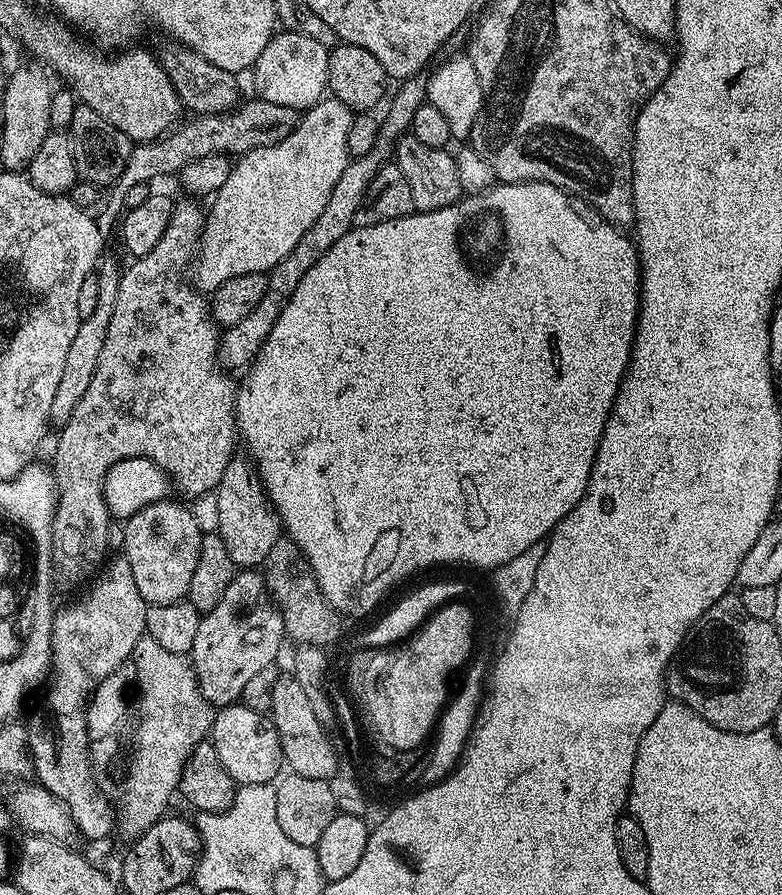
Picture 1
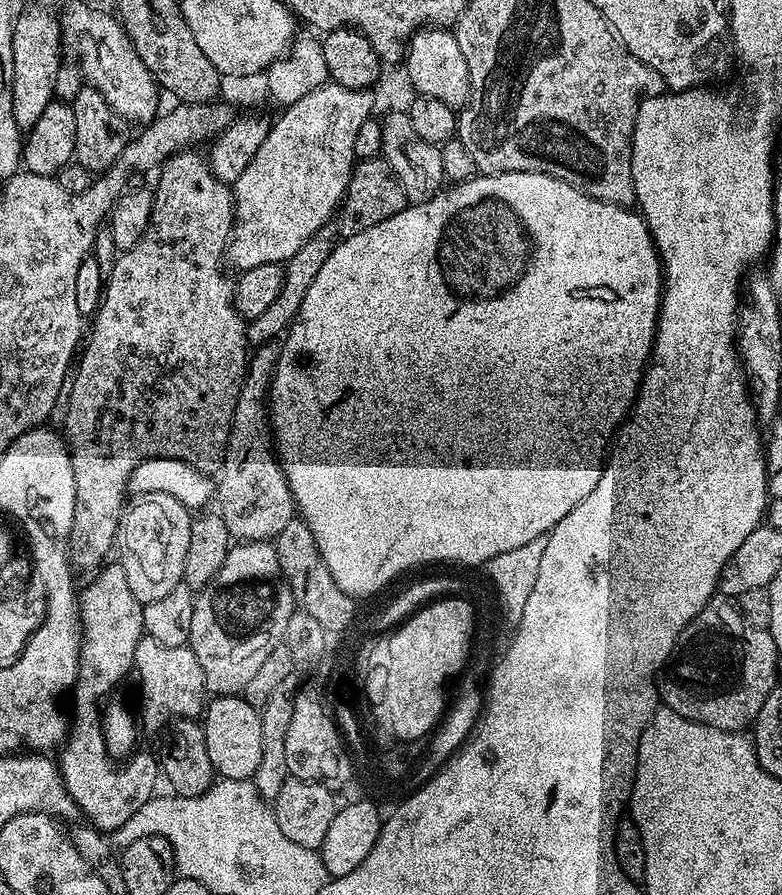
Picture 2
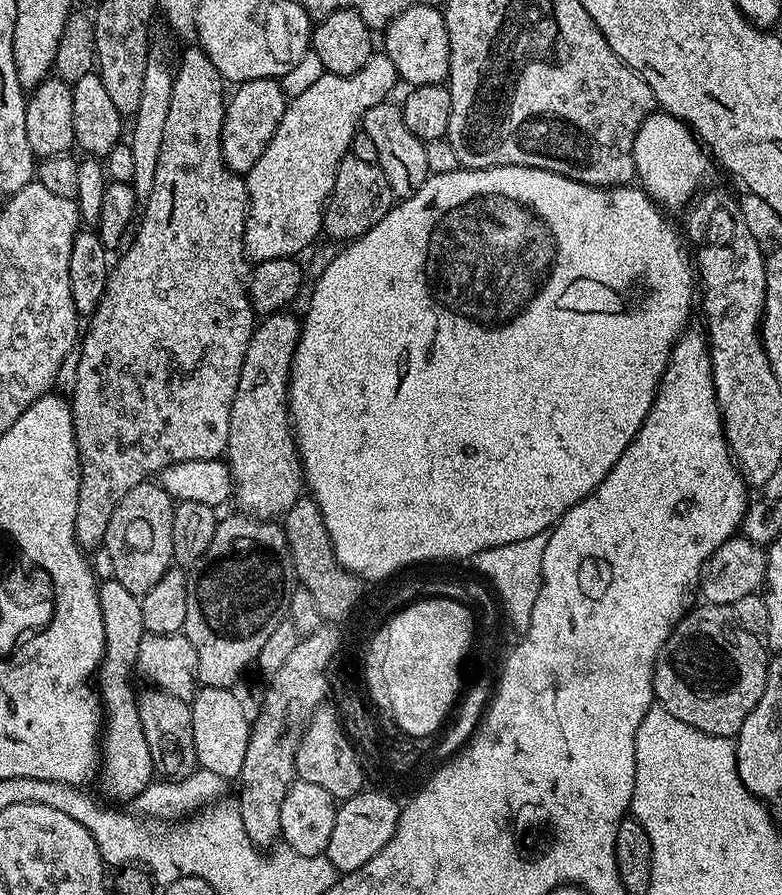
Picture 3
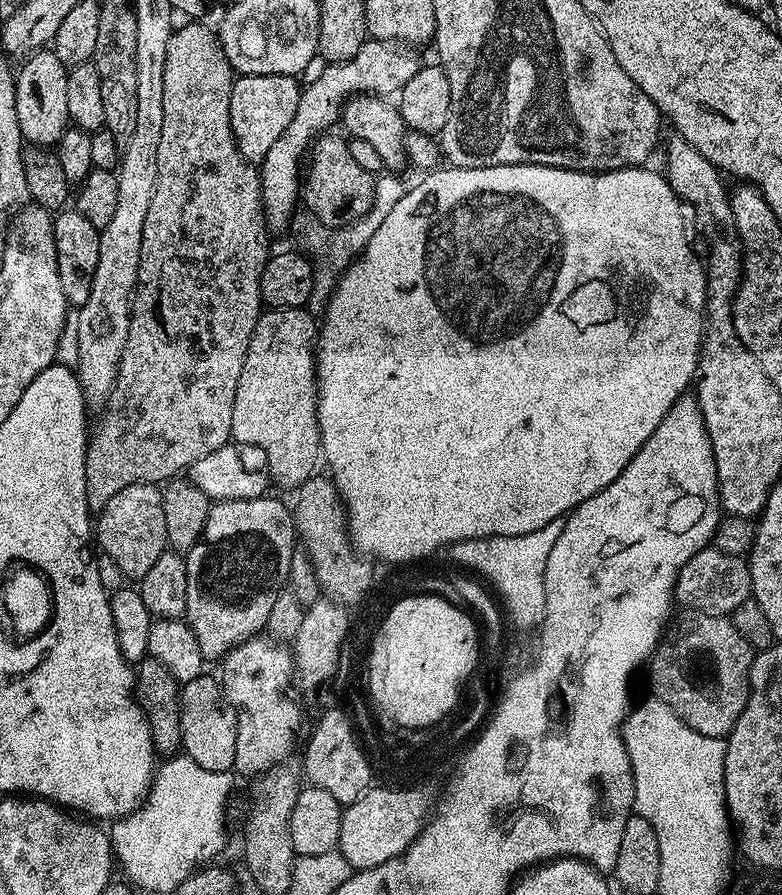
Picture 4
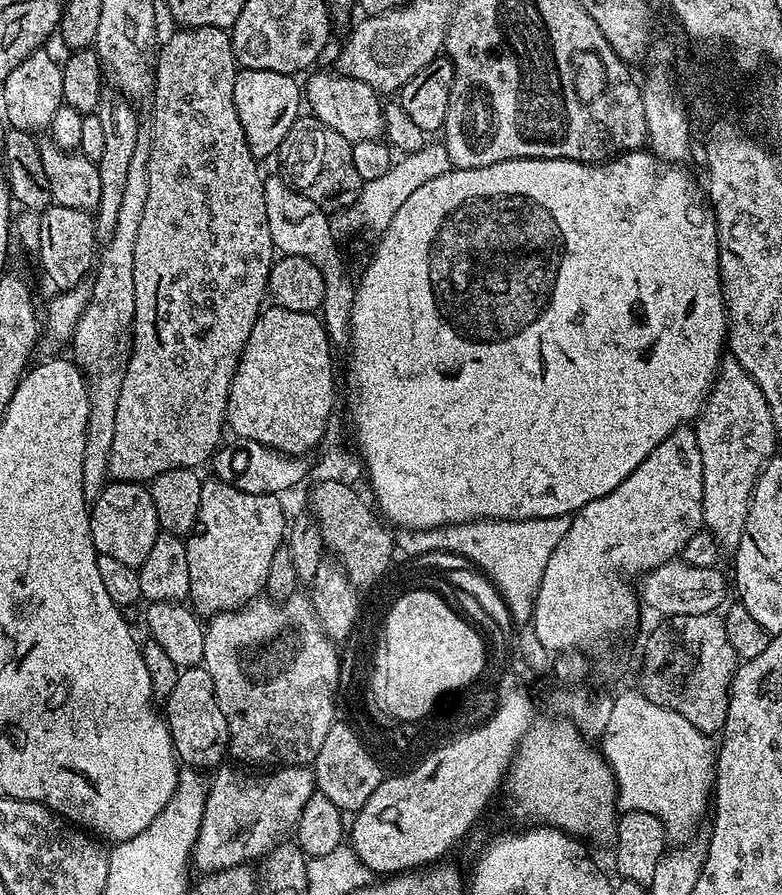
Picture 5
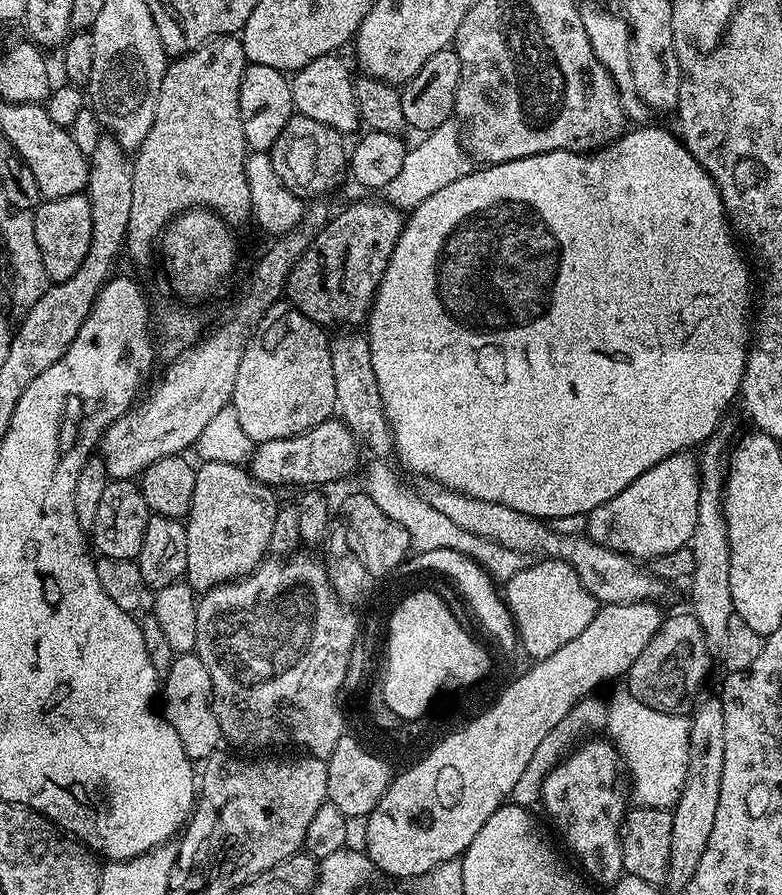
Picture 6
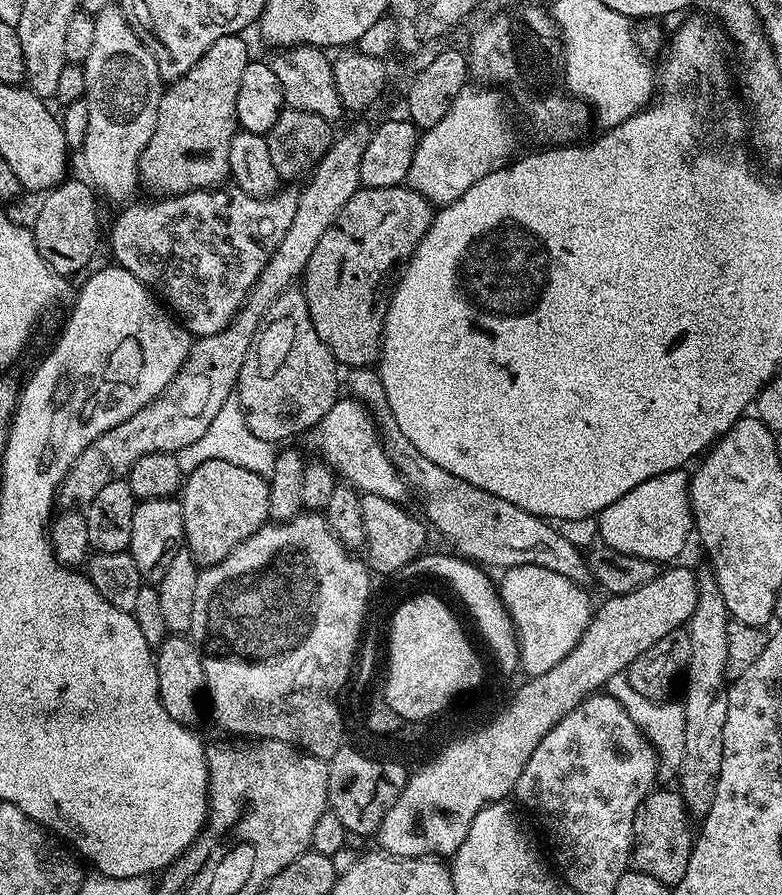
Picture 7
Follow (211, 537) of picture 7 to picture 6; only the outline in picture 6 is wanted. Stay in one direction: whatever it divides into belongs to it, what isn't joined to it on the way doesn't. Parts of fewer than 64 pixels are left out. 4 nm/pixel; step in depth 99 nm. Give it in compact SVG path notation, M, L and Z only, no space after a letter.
M206 461L196 468L194 498L186 517L186 582L193 592L203 594L219 584L231 584L247 576L269 555L270 533L278 507L272 492L275 491L269 485L253 479L239 464Z

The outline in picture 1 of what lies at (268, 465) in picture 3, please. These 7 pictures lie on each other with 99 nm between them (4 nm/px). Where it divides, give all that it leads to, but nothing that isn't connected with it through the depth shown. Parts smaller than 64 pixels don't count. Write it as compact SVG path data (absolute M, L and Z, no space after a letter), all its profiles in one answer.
M233 458L226 466L226 474L222 474L222 482L216 488L216 524L222 542L226 542L226 550L235 562L237 569L256 570L263 565L266 554L274 547L274 542L282 538L282 525L268 495L264 493L264 485L260 483L260 475L251 459Z

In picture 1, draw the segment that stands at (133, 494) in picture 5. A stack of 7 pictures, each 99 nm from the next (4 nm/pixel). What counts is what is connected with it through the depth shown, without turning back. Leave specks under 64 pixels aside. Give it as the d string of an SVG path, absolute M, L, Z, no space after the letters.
M175 499L159 500L157 504L138 510L138 514L126 521L124 528L123 559L130 562L138 594L151 606L173 604L185 599L190 590L190 578L194 578L194 566L198 566L202 531L188 508L175 504Z

